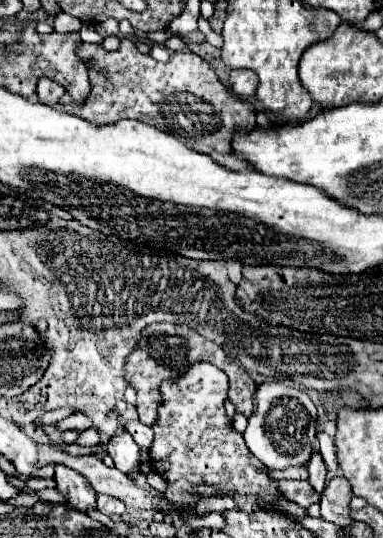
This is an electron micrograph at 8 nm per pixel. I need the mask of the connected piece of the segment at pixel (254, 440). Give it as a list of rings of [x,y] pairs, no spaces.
[[[266,381],[254,393],[254,411],[244,431],[248,449],[270,469],[306,465],[316,439],[316,407],[306,391],[288,387],[280,381]]]

